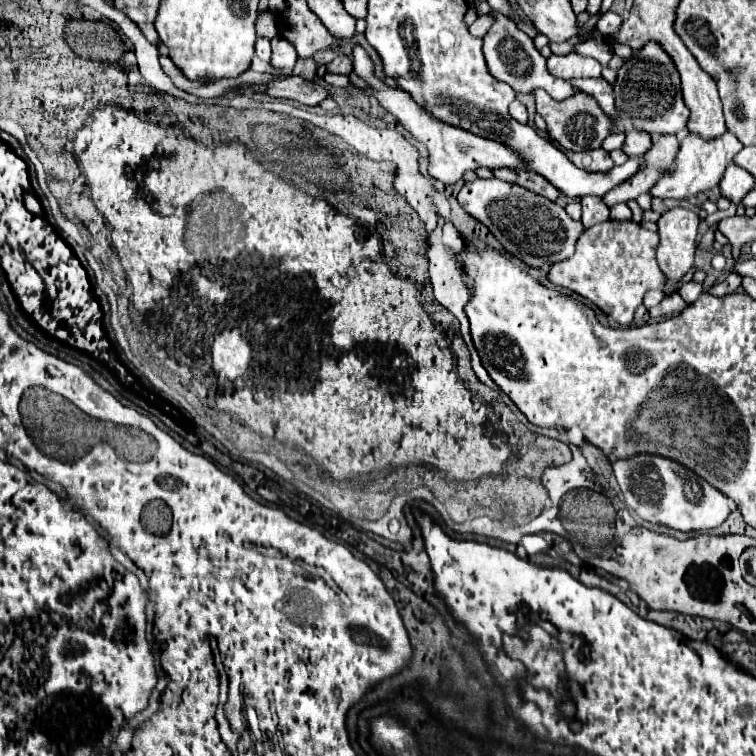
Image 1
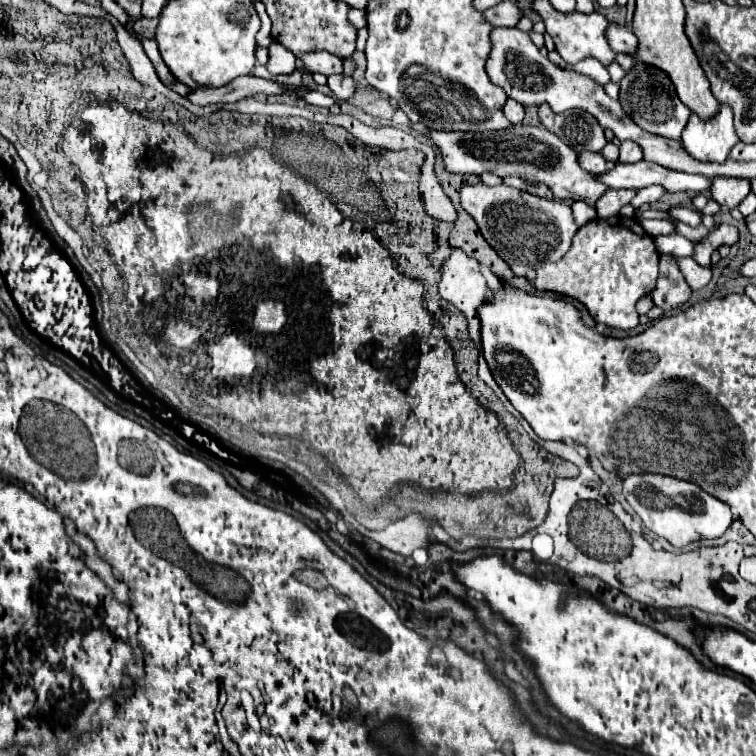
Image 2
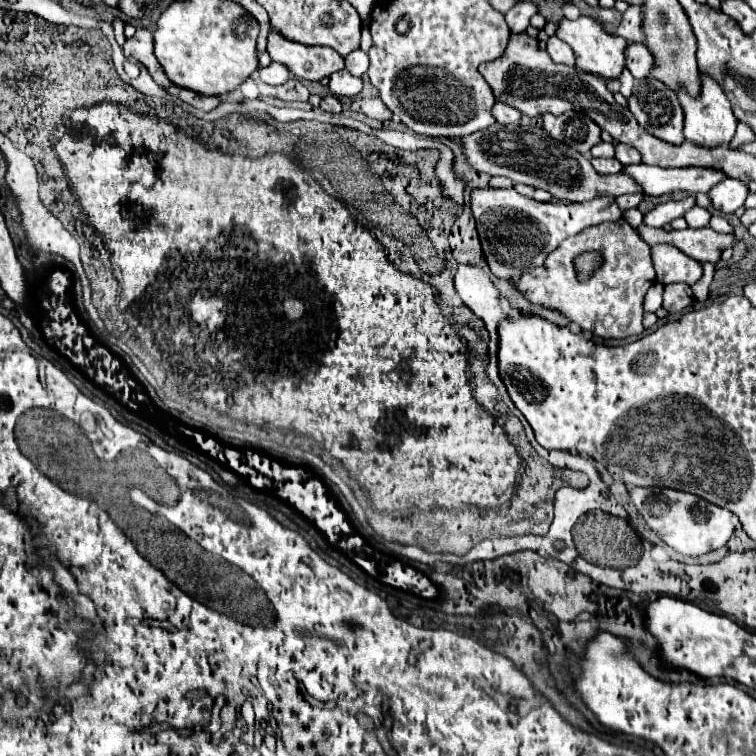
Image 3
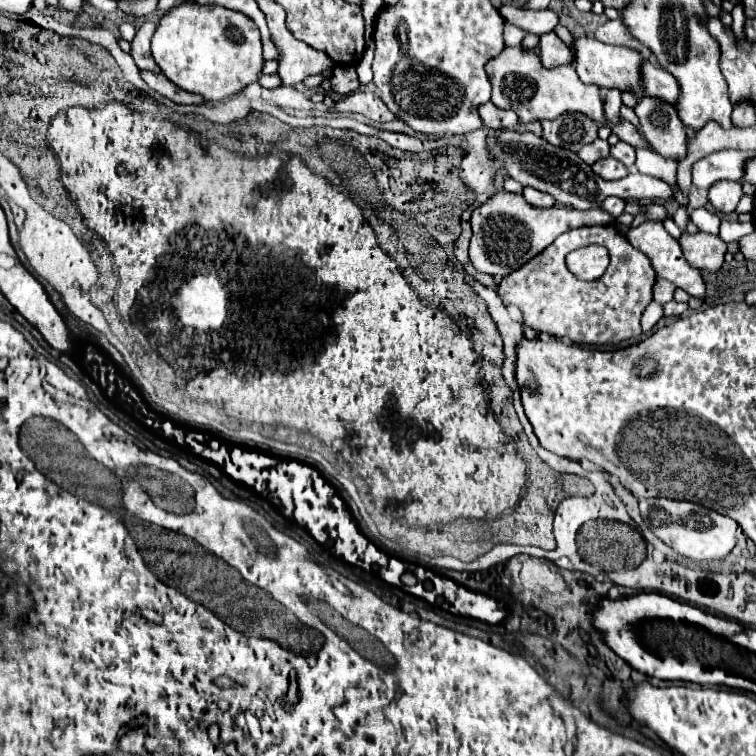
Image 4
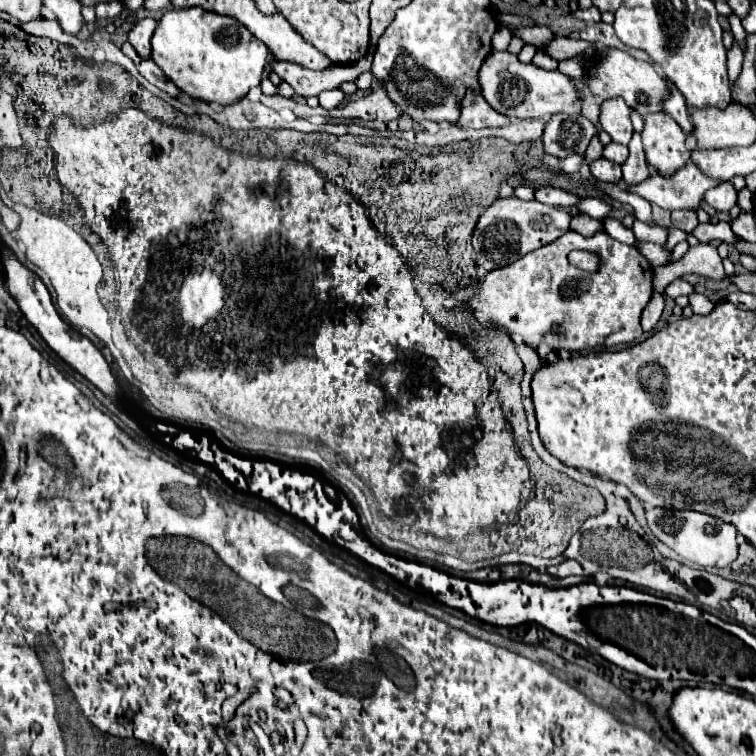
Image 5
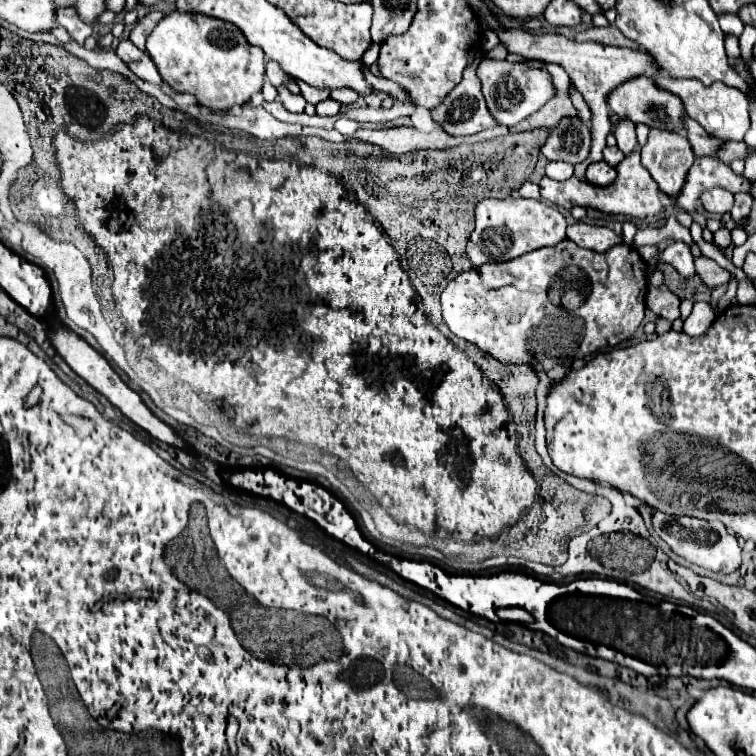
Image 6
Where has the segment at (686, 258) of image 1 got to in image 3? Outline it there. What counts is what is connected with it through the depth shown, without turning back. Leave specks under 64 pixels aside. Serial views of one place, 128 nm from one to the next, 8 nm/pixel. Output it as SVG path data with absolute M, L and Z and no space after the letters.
M664 284L664 302L662 302L662 308L668 312L668 314L676 314L680 310L684 310L686 306L690 306L694 302L694 296L692 296L692 290L690 286L686 284Z

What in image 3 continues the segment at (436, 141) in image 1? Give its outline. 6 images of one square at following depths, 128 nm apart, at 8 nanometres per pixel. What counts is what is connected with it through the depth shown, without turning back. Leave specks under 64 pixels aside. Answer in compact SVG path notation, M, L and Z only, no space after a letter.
M496 122L486 130L460 138L460 146L464 150L468 164L476 172L480 174L484 172L490 176L506 176L512 182L522 182L534 188L542 188L562 202L586 202L598 196L618 196L618 194L640 192L640 188L632 184L630 176L598 174L592 168L588 158L584 158L574 148L550 138L548 132L538 126Z

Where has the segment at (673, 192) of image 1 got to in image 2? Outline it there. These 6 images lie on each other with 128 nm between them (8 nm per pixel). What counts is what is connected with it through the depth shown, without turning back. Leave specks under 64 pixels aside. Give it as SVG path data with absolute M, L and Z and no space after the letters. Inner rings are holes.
M722 106L720 114L708 122L702 122L692 114L682 132L684 150L700 162L726 162L730 150L738 142L732 124L732 110L728 106ZM648 186L648 188L642 188L642 190L632 198L630 204L632 204L634 208L638 208L638 206L642 206L642 204L650 204L650 202L660 200L664 194L666 194L666 188L662 188L662 186Z

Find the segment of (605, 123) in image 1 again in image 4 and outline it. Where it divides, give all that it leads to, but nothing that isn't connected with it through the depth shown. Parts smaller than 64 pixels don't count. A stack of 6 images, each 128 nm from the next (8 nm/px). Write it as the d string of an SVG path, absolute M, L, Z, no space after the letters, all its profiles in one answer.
M568 112L556 120L544 120L544 138L560 148L580 152L582 146L598 138L598 124L580 112Z

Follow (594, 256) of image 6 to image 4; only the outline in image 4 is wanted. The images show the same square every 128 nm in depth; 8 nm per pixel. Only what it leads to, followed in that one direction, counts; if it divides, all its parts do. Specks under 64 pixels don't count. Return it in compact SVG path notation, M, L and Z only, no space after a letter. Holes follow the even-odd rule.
M608 224L608 226L576 228L572 232L566 232L564 236L560 236L560 240L556 240L556 244L552 244L552 248L546 248L544 252L540 252L540 256L536 256L536 260L528 262L528 266L524 264L524 268L518 268L510 276L506 276L498 284L498 296L504 300L506 306L518 306L524 314L524 326L536 332L544 332L554 338L570 338L576 344L618 344L622 340L642 334L640 316L644 308L652 302L654 282L656 282L656 272L648 256L636 250L614 224ZM588 244L602 244L604 248L608 248L610 266L604 272L604 276L600 276L598 280L582 282L572 276L572 272L566 268L564 258L568 252Z

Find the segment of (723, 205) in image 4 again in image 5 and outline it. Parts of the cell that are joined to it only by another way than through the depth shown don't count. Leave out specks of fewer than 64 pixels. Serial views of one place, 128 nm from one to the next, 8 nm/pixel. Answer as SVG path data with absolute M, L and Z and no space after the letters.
M722 182L704 194L704 200L718 212L730 212L736 204L736 188L732 182Z

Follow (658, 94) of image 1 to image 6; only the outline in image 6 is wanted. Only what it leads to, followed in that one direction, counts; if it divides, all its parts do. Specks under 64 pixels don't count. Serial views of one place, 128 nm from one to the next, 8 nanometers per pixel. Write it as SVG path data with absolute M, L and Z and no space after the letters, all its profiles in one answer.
M650 128L648 142L642 146L642 164L652 174L660 190L668 196L680 192L684 176L694 162L692 146L686 136L666 128Z

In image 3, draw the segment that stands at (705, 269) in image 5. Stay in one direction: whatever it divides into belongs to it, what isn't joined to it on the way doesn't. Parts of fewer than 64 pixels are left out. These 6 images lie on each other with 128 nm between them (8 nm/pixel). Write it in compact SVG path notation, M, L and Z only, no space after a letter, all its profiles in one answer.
M638 226L640 236L650 244L672 244L678 250L686 252L686 256L698 260L698 262L718 262L720 254L724 248L730 248L734 242L734 234L720 234L714 232L712 228L686 228L686 230L662 230L662 228L652 228L652 226Z

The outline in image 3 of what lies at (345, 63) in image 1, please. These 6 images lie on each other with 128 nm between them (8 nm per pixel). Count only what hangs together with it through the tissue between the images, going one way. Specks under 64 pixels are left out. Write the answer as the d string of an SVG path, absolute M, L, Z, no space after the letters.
M278 32L268 34L268 54L274 62L288 66L294 78L320 80L344 68L344 58L326 46L304 46L286 40Z

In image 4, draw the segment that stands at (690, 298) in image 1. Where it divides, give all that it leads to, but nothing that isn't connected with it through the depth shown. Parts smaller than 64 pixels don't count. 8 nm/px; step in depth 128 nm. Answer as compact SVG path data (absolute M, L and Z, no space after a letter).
M646 222L638 228L632 228L628 230L628 240L634 248L638 248L640 252L644 252L654 270L656 270L656 276L658 278L664 278L664 280L670 280L674 286L686 290L690 296L704 296L704 278L702 278L702 272L698 268L692 268L686 258L682 256L682 250L680 250L680 244L664 230L664 226L660 222Z

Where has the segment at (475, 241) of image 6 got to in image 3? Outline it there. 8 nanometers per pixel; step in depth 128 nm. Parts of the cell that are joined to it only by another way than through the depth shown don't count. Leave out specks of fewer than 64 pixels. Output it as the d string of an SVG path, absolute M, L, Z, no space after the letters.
M474 188L470 192L470 208L476 218L478 234L490 270L498 278L514 282L520 280L524 272L544 264L548 254L552 254L566 238L576 236L586 226L622 218L622 210L618 208L614 196L600 196L582 204L536 202L518 194L514 188Z

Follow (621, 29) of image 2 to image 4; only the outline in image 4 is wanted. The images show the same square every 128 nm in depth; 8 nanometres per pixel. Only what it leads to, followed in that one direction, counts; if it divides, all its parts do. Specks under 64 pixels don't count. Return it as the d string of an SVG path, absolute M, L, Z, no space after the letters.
M644 60L640 66L640 74L642 74L640 80L642 80L644 94L652 94L656 98L676 104L676 96L680 94L680 88L668 70L654 66L650 60Z

